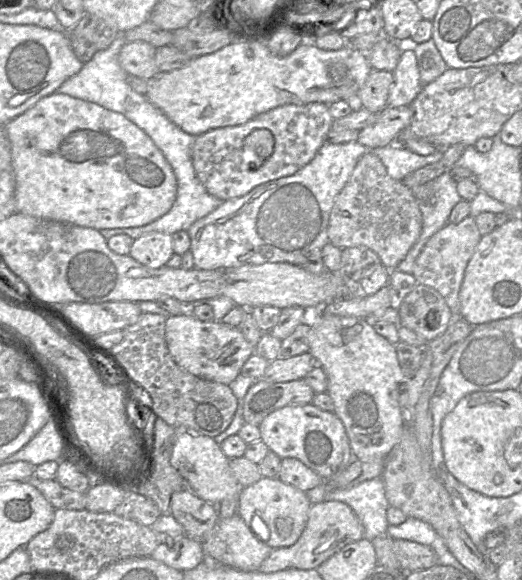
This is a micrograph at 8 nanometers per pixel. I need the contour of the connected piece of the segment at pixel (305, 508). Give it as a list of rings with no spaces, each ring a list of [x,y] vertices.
[[[267,477],[244,487],[238,496],[238,514],[250,529],[255,516],[263,520],[270,530],[269,539],[265,543],[273,549],[289,547],[297,542],[307,524],[311,505],[306,492],[280,479]]]

